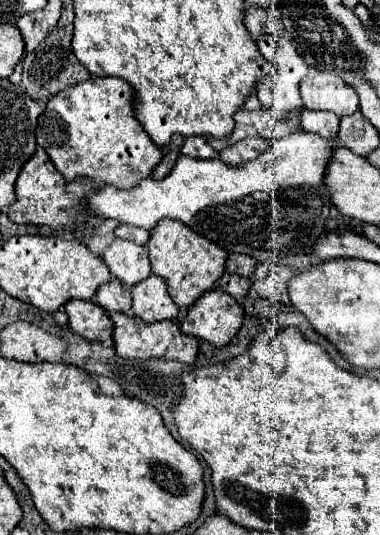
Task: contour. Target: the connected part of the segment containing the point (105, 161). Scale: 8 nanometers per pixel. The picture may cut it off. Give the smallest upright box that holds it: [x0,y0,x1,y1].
[35,78,161,188]

